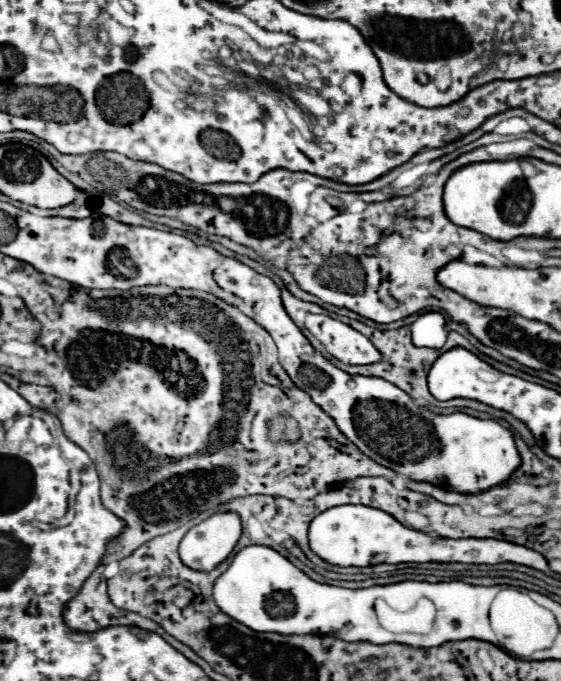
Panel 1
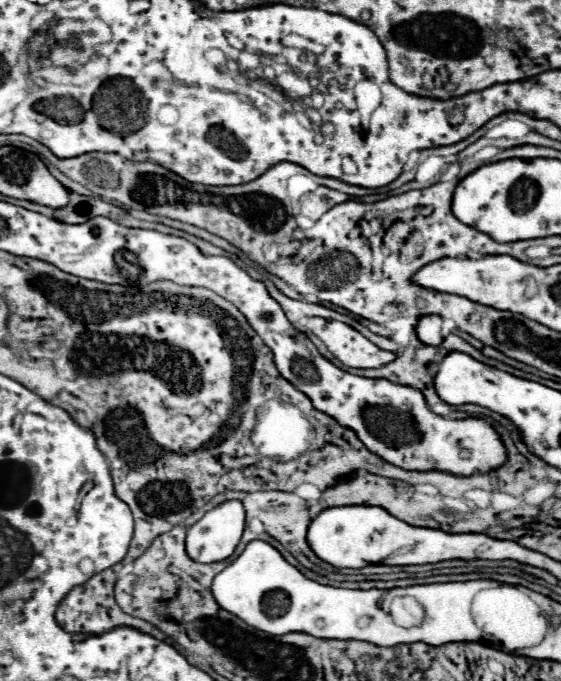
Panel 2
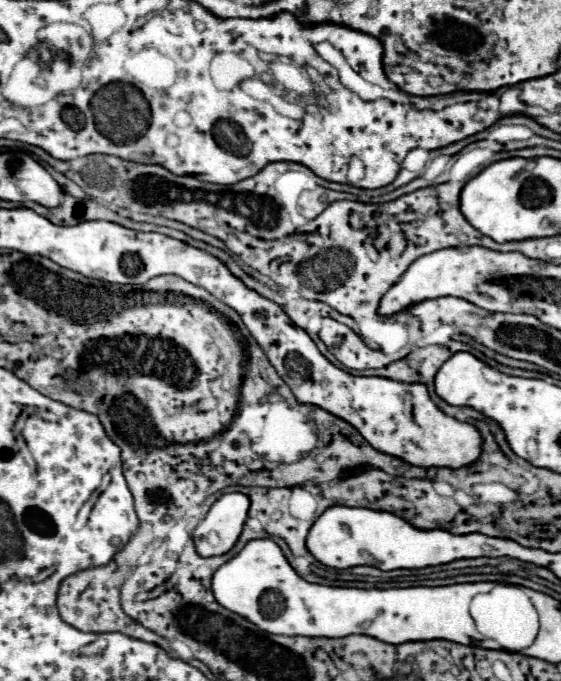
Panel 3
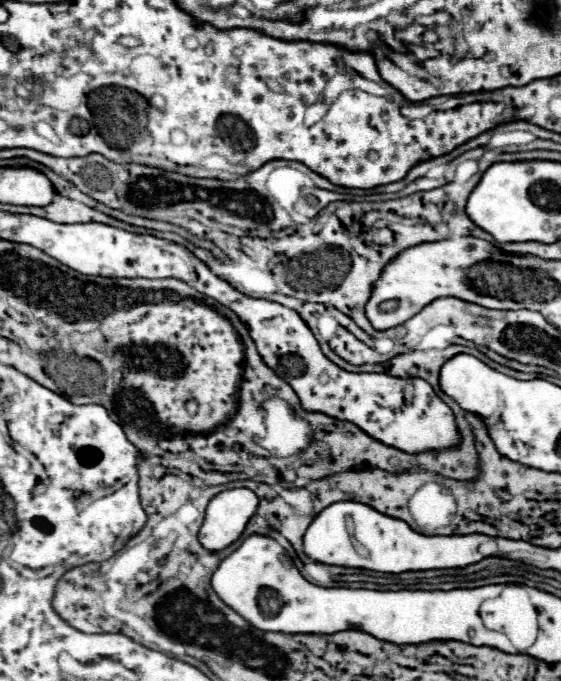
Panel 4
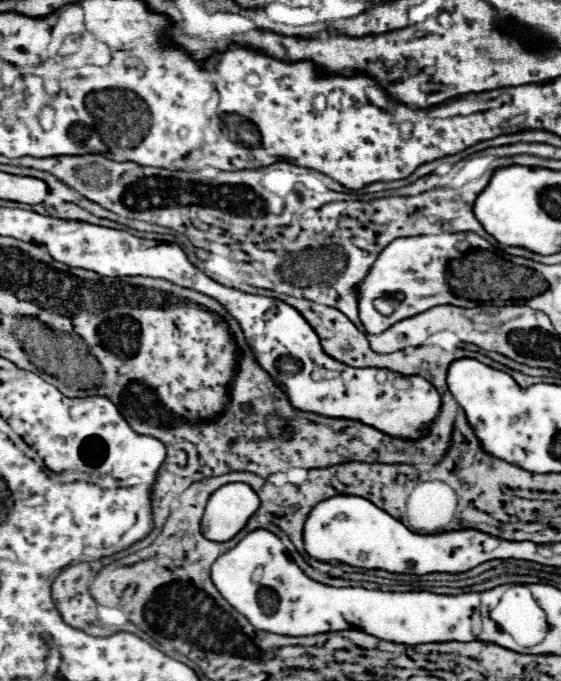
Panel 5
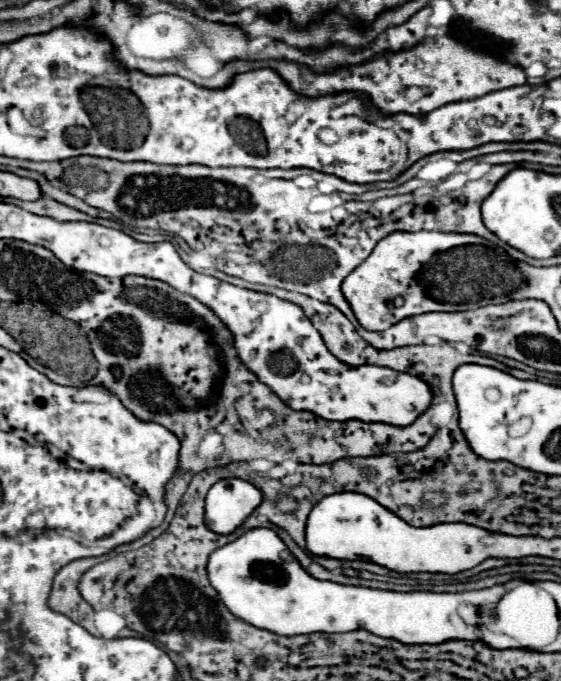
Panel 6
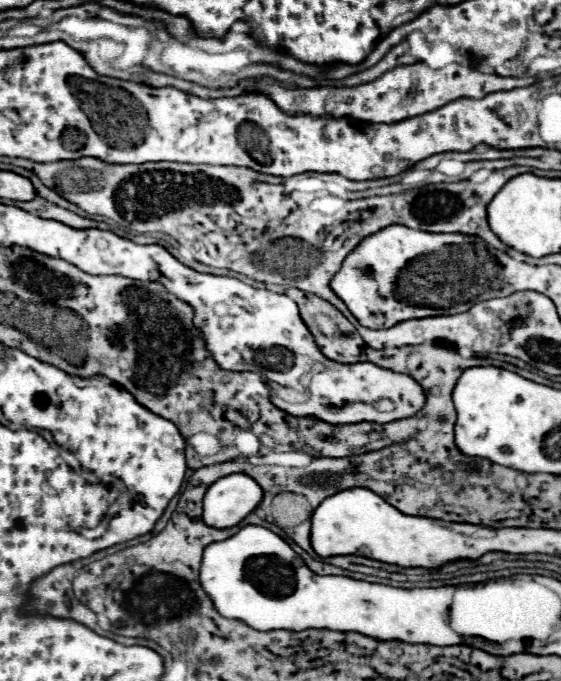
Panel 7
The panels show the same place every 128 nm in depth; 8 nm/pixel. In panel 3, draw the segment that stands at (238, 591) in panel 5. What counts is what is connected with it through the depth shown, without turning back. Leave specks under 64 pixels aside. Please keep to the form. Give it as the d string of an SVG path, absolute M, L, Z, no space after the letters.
M270 538L250 540L240 554L236 554L230 562L220 566L212 578L212 592L220 606L230 612L236 612L256 624L260 630L270 634L284 636L312 636L312 638L344 638L350 634L366 634L380 642L388 644L404 644L416 640L450 640L458 644L476 644L484 640L476 630L468 606L470 600L494 588L494 582L474 582L474 584L452 584L449 586L406 588L388 588L378 590L360 590L360 588L334 588L322 584L310 584L296 574L296 570L284 558L280 546Z

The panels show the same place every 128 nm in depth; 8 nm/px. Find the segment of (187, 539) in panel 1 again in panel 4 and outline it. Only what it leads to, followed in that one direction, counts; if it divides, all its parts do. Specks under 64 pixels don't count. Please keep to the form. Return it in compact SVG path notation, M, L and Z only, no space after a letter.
M232 488L216 494L206 508L206 518L198 532L200 544L210 552L228 548L240 538L256 506L258 498L248 488Z

